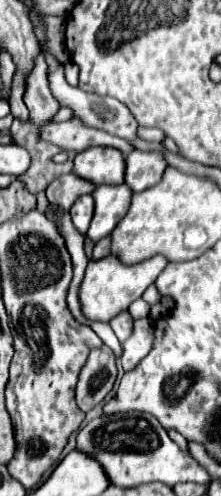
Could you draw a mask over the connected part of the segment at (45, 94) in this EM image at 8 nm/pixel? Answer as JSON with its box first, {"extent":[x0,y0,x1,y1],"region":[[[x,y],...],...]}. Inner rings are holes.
{"extent":[24,55,60,127],"region":[[[42,55],[36,59],[36,67],[28,75],[24,103],[30,111],[30,121],[36,127],[44,127],[44,125],[52,123],[52,117],[60,109],[60,103],[56,103],[56,99],[52,99],[48,75],[46,75],[46,63],[44,63]]]}

